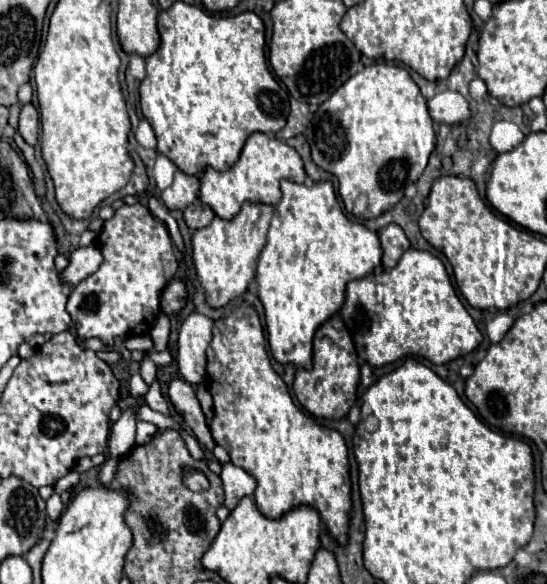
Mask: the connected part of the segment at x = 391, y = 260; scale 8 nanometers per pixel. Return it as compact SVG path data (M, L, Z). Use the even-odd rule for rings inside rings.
M389 224L389 226L381 228L379 238L381 238L381 246L383 246L383 266L385 268L393 268L397 264L397 260L401 258L401 254L411 248L405 232L397 224Z

